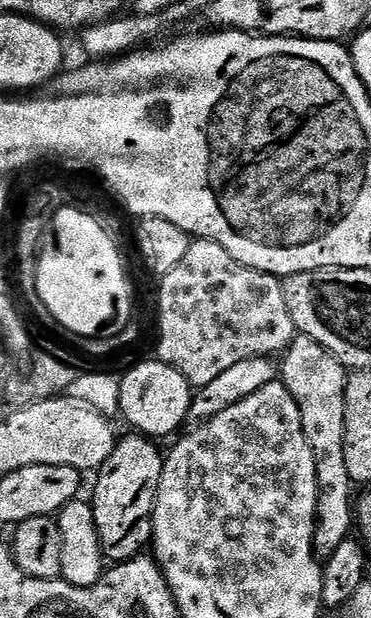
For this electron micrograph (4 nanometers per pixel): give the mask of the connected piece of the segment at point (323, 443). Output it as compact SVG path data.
M302 335L287 346L281 357L281 380L301 411L305 439L313 451L319 484L317 528L313 535L314 554L320 562L329 559L353 533L353 482L345 467L345 387L348 370L338 357L313 339Z

